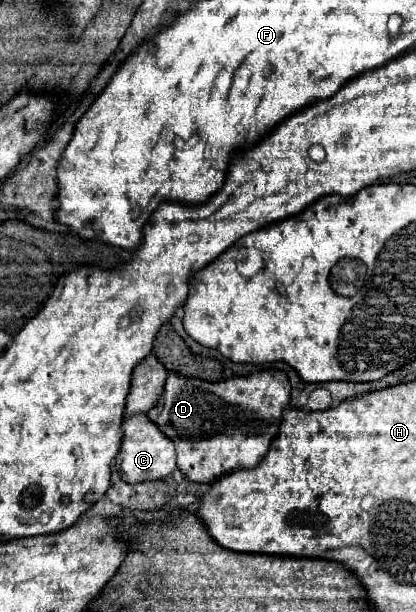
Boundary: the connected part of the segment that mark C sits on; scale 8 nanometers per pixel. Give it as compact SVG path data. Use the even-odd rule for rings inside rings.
M138 413L138 415L126 417L122 423L122 431L124 431L124 439L122 439L122 449L116 457L116 465L120 467L120 477L126 483L166 479L176 469L174 443L166 439L166 435L158 429L156 423L148 419L148 415Z

